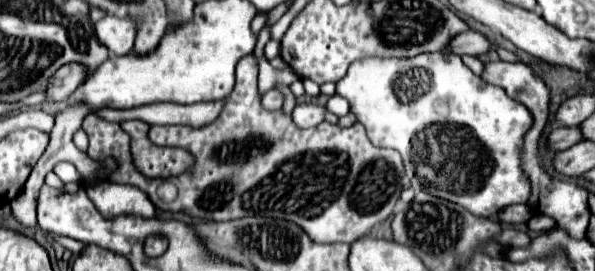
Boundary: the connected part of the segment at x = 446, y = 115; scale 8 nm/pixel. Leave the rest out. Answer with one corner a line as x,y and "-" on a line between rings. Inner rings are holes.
424,54
408,60
358,60
336,84
336,94
350,102
350,110
364,124
374,146
394,148
402,154
406,174
414,170
422,188
438,198
466,208
474,216
494,218
506,204
528,202
532,184
522,168
524,136
532,128
532,114
502,88
484,82
456,54

